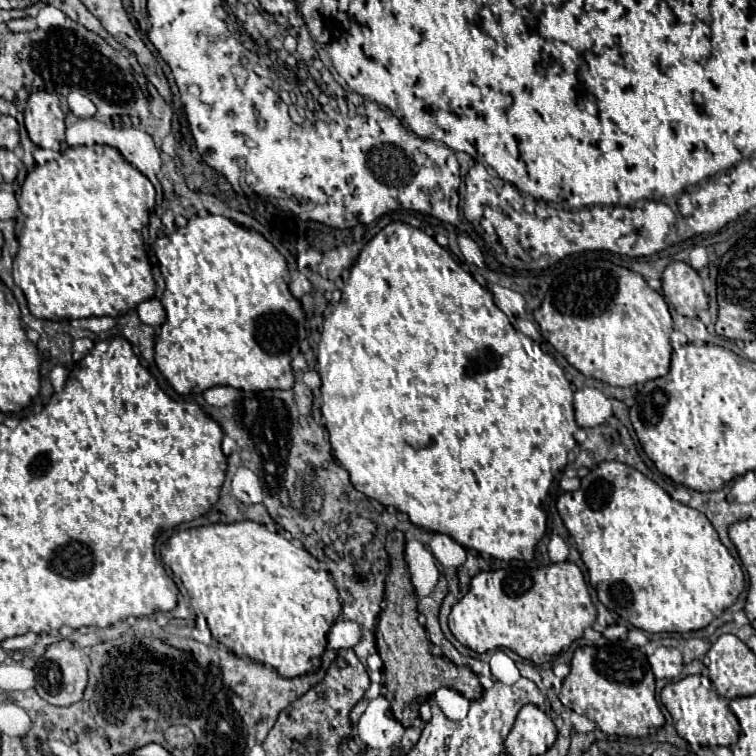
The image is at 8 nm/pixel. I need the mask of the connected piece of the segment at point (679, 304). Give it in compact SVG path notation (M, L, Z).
M673 262L665 268L661 278L661 293L673 308L687 318L695 318L701 310L707 310L707 296L703 282L689 264Z

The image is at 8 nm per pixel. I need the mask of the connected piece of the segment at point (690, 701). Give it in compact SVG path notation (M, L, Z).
M685 676L679 682L667 684L661 690L661 702L669 710L677 734L687 740L693 748L699 746L733 746L739 738L739 720L729 708L729 700L717 696L707 676Z

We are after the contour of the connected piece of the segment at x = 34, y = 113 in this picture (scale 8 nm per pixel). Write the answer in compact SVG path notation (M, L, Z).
M33 92L23 113L31 142L39 148L59 150L65 140L65 114L59 108L59 98L49 92Z

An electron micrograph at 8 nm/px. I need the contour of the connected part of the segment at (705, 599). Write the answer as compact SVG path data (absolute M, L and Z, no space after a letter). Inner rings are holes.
M609 460L595 466L581 478L579 490L559 496L557 510L575 540L575 548L587 566L589 582L597 590L599 600L635 628L645 632L691 632L705 628L745 588L739 562L721 544L707 516L673 500L659 484L623 462Z

